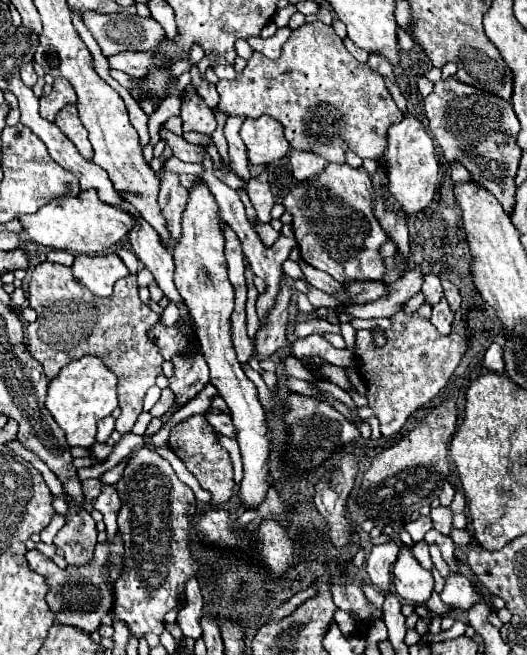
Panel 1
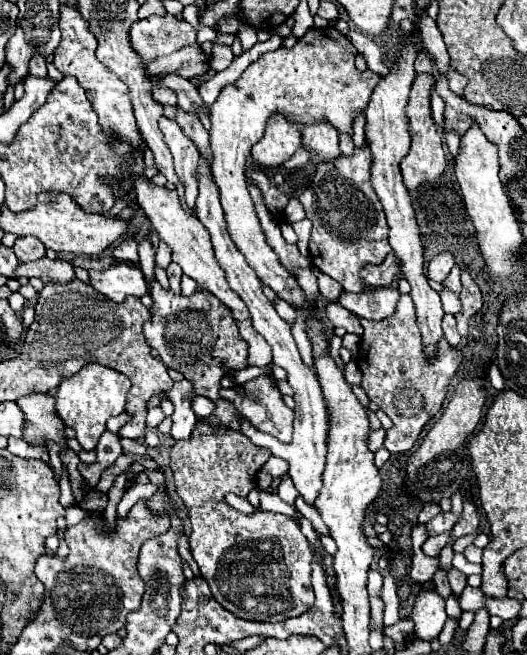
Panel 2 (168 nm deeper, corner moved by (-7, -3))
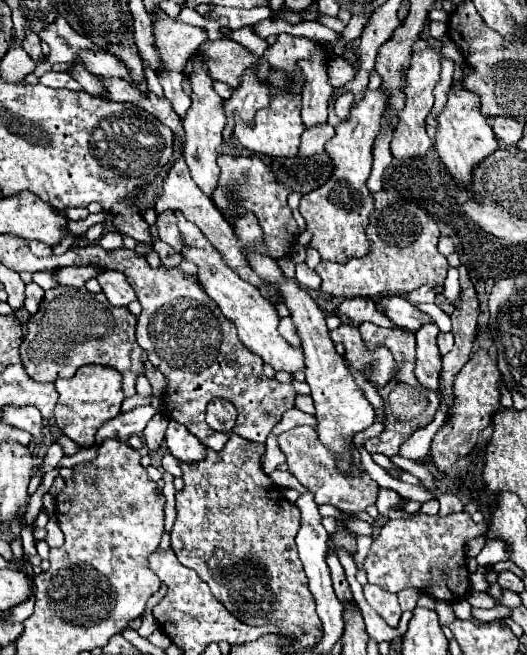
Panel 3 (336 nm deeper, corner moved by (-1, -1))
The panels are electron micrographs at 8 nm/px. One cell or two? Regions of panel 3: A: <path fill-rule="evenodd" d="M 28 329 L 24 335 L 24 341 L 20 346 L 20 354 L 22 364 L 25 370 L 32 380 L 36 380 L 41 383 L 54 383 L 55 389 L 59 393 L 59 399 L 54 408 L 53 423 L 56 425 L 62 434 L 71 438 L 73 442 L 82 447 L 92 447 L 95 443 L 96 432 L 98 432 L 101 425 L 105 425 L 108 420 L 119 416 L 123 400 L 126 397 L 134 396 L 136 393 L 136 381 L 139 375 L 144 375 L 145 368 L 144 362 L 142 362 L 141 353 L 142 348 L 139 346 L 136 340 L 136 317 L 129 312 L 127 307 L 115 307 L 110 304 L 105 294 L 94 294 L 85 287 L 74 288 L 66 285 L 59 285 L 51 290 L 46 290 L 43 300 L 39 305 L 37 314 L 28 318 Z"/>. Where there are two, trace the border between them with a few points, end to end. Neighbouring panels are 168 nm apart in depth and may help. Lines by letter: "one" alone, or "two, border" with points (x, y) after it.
A: two, border (54, 383), (59, 378), (71, 377), (83, 364), (100, 363), (120, 373), (125, 397)

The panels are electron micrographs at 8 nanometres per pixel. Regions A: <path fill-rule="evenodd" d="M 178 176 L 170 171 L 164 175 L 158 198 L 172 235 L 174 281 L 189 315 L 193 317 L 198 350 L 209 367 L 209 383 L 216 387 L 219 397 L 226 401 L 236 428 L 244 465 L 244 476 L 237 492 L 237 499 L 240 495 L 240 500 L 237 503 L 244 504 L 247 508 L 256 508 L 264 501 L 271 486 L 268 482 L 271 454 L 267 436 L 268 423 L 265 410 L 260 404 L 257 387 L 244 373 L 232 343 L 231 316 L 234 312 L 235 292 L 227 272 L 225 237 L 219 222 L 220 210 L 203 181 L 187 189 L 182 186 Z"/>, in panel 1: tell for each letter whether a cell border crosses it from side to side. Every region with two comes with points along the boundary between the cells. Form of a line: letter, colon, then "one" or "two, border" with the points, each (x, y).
A: two, border (189, 189), (187, 203), (181, 214), (180, 235), (175, 244)

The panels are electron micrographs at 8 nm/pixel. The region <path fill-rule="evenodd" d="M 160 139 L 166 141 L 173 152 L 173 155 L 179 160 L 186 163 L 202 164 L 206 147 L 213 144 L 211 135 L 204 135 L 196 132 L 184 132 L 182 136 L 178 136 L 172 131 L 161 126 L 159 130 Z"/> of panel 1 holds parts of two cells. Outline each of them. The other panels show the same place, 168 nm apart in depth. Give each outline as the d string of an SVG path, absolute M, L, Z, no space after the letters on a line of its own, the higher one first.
M164 125L161 126L159 135L160 139L166 141L166 145L171 148L173 155L179 160L186 163L202 164L204 153L207 153L205 147L186 142L183 136L176 135L172 131L166 129Z
M184 132L183 133L183 139L186 140L186 142L190 143L190 144L194 144L194 145L198 145L198 146L203 146L203 147L207 147L209 146L209 144L213 144L213 139L211 138L211 135L204 135L202 133L196 133L196 132Z

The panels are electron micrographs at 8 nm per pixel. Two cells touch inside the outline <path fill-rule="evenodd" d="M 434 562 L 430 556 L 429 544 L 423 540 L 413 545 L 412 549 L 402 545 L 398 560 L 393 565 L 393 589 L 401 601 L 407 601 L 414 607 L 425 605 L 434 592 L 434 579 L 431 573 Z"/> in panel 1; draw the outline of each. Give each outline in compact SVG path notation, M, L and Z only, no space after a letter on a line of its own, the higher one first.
M423 540L413 545L411 549L411 553L414 554L414 558L423 569L427 569L427 571L432 571L434 569L434 562L430 556L429 552L429 544Z
M402 545L400 547L400 554L398 554L398 560L393 565L393 589L397 593L397 597L401 601L407 601L414 605L414 607L425 605L425 603L432 596L434 592L434 579L431 571L423 569L420 563L414 558L414 554L411 553L411 549Z

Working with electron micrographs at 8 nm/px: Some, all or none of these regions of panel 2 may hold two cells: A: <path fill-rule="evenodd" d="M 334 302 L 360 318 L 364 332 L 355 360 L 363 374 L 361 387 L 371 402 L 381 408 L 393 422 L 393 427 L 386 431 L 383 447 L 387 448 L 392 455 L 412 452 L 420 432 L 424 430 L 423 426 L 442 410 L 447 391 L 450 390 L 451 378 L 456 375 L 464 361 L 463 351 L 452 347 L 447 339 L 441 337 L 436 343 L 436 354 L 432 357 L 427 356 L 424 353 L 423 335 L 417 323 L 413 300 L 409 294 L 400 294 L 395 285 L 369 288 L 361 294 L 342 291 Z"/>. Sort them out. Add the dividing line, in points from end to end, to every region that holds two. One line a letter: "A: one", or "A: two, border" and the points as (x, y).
A: two, border (400, 294), (394, 311), (389, 316), (377, 320), (365, 317), (360, 319)

